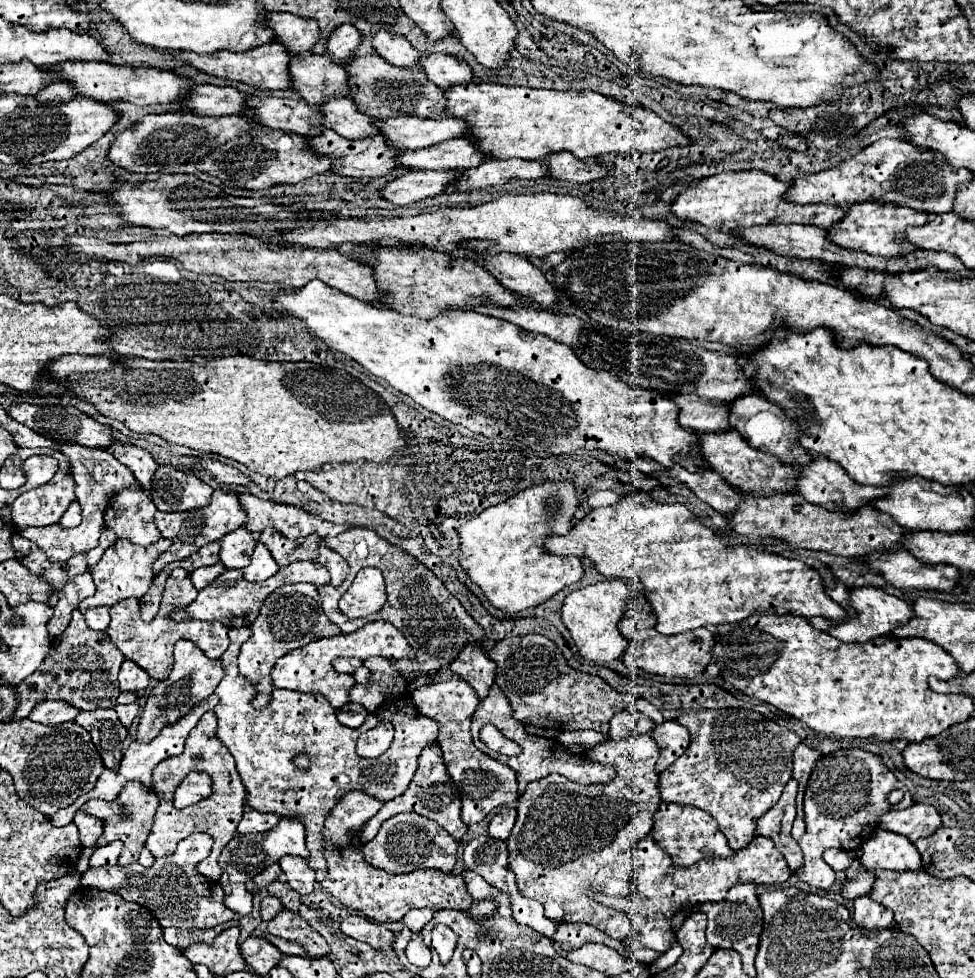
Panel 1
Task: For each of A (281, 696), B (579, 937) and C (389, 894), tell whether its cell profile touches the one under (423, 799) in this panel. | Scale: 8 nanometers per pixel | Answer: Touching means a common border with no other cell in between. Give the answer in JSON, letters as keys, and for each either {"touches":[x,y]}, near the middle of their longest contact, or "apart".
{"A":{"touches":[414,773]},"B":"apart","C":{"touches":[368,821]}}

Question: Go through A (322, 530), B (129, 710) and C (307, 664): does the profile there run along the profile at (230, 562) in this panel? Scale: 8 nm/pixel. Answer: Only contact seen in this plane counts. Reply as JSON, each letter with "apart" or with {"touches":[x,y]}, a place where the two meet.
{"A":{"touches":[249,530]},"B":"apart","C":"apart"}

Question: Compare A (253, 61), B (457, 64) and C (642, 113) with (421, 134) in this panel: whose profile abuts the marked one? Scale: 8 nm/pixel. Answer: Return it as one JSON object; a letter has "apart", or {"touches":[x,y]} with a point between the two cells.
{"A":"apart","B":"apart","C":{"touches":[463,119]}}

